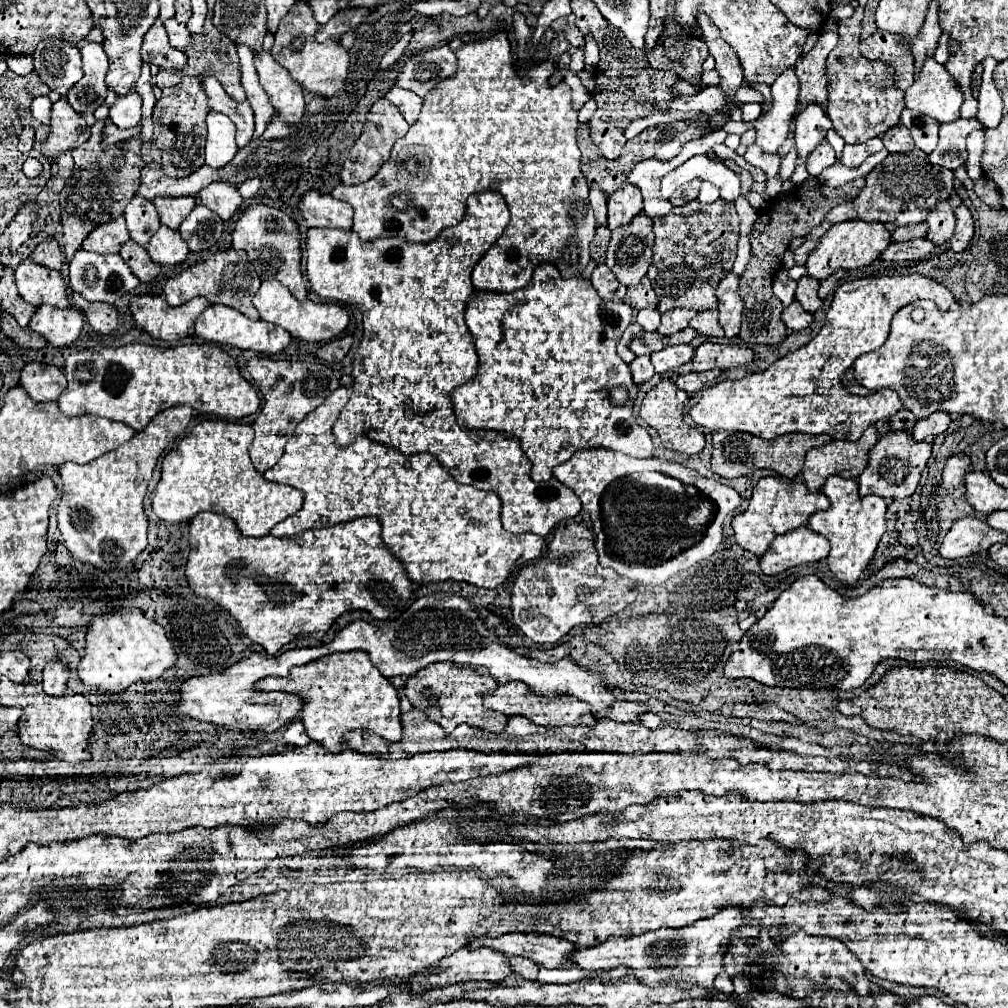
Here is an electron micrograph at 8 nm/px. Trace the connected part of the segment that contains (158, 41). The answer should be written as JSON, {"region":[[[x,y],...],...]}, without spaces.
{"region":[[[159,19],[145,33],[141,55],[143,55],[145,63],[153,63],[153,65],[157,65],[161,69],[169,69],[169,71],[183,71],[187,65],[187,57],[183,55],[183,51],[171,47],[171,43],[167,39],[167,31]]]}

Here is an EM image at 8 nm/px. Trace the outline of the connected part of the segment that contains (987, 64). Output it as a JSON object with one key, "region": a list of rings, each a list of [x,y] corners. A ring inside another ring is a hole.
{"region":[[[986,57],[982,63],[984,65],[984,71],[979,88],[979,111],[976,117],[983,123],[986,129],[994,129],[999,125],[1003,116],[1002,97],[999,91],[997,91],[992,79],[997,61],[993,57]]]}

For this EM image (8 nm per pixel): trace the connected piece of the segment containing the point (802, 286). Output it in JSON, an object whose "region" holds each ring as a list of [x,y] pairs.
{"region":[[[801,277],[799,283],[797,283],[797,293],[795,293],[795,299],[803,305],[805,311],[809,313],[815,313],[823,301],[817,297],[817,289],[819,289],[819,281],[813,279],[813,277]]]}

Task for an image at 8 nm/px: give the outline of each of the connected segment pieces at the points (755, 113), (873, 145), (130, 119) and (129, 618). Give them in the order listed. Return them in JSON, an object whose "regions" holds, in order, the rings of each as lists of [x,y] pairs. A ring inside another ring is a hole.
{"regions":[[[[757,103],[744,104],[741,109],[743,110],[743,120],[746,122],[756,120],[762,111],[761,105]]],[[[873,137],[871,141],[863,143],[863,145],[845,145],[843,155],[841,155],[841,163],[845,167],[859,167],[871,153],[881,149],[881,139]]],[[[133,91],[129,95],[123,95],[115,101],[115,105],[109,109],[109,119],[119,129],[131,129],[139,125],[141,119],[141,97]]],[[[121,609],[111,615],[95,617],[85,637],[85,657],[79,663],[79,669],[87,671],[89,677],[81,681],[89,687],[97,687],[109,693],[115,693],[115,683],[121,679],[121,689],[129,689],[137,681],[155,681],[169,667],[177,663],[177,651],[165,629],[155,621],[147,619],[139,609]],[[95,669],[99,673],[95,673]]]]}

